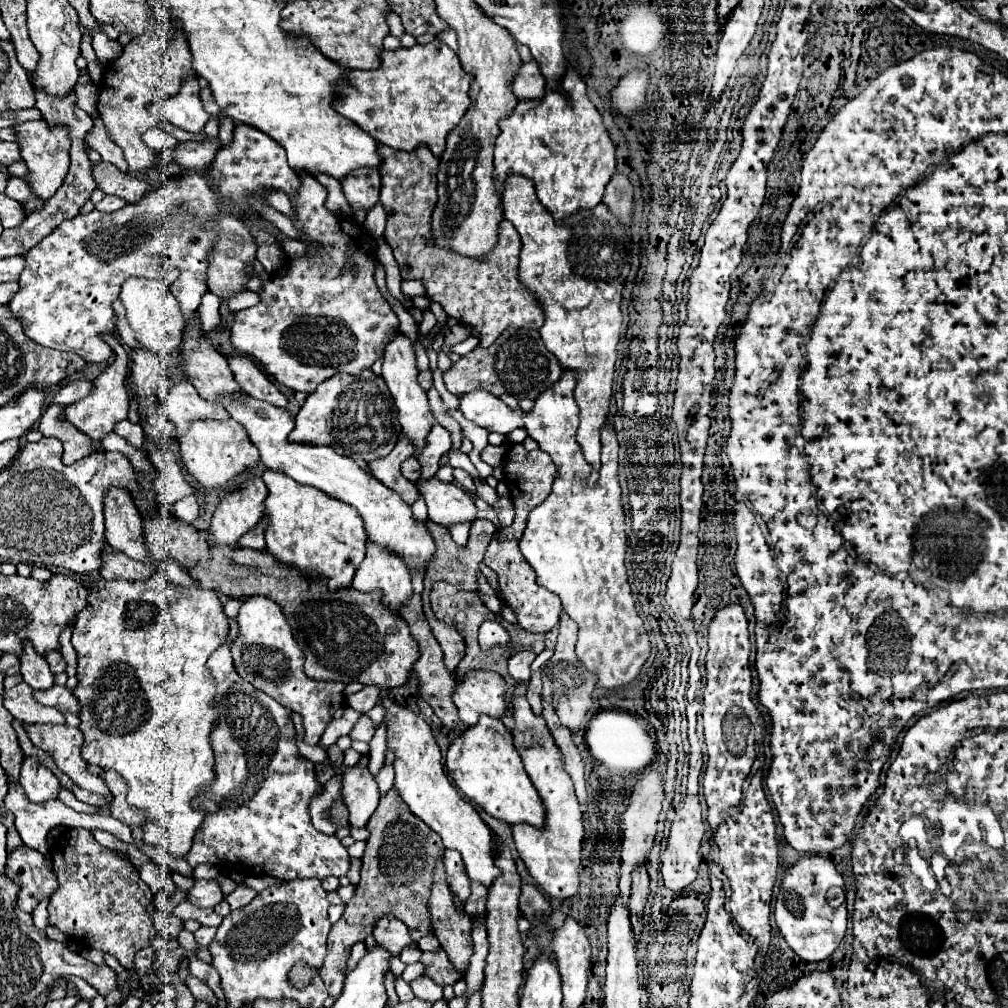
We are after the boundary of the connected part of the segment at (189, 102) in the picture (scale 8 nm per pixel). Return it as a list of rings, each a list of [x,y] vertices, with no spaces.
[[[189,74],[189,78],[181,84],[181,90],[167,98],[161,104],[161,114],[165,116],[165,120],[169,120],[173,126],[183,128],[187,132],[199,134],[203,132],[209,114],[205,112],[201,98],[199,98],[199,82],[197,82],[197,74]]]

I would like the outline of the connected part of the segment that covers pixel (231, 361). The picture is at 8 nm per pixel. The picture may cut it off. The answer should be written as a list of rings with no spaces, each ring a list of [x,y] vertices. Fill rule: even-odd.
[[[227,356],[227,364],[241,386],[241,390],[257,400],[265,400],[273,406],[287,406],[287,398],[277,390],[277,386],[261,372],[255,362],[247,356]]]

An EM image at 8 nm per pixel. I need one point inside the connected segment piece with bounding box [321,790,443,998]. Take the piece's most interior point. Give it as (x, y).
(401, 852)

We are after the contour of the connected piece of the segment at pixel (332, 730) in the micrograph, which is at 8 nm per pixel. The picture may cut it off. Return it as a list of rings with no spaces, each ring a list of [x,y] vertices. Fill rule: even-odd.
[[[345,708],[345,712],[343,712],[341,718],[333,718],[333,720],[327,724],[327,728],[325,728],[325,732],[323,732],[321,740],[319,740],[319,746],[321,746],[323,750],[327,750],[329,746],[333,746],[339,736],[349,734],[349,730],[353,728],[353,724],[357,722],[359,716],[361,716],[361,714],[355,712],[353,708]]]

